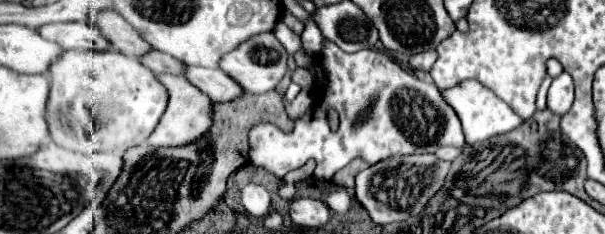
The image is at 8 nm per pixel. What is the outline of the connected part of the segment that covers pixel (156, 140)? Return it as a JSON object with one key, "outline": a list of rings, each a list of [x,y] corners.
{"outline":[[[156,75],[162,85],[166,85],[170,99],[168,99],[168,109],[164,117],[160,119],[158,127],[154,133],[148,137],[148,143],[152,147],[184,147],[190,143],[196,143],[204,135],[210,133],[214,125],[214,103],[208,99],[200,89],[196,89],[192,83],[186,81],[186,77],[172,77],[172,75]]]}

